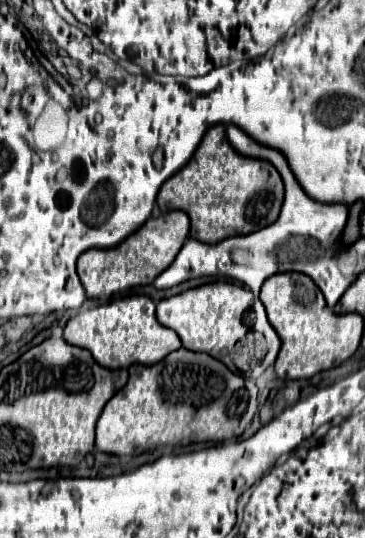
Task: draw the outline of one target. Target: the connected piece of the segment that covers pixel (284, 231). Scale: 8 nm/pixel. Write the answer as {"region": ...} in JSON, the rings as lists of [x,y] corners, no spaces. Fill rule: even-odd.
{"region":[[[229,124],[227,138],[229,138],[231,146],[235,146],[239,150],[239,154],[247,154],[251,158],[269,158],[269,162],[279,170],[279,174],[285,182],[285,202],[283,202],[281,214],[275,224],[271,224],[259,232],[253,232],[247,236],[225,238],[219,244],[205,244],[195,238],[187,238],[187,242],[183,244],[181,252],[177,254],[173,264],[155,278],[153,286],[159,290],[177,286],[189,278],[227,276],[237,282],[243,282],[247,288],[251,288],[255,294],[259,294],[261,284],[269,276],[273,276],[277,272],[303,272],[303,262],[307,262],[307,258],[323,258],[323,254],[327,254],[327,238],[331,238],[331,250],[335,250],[335,246],[341,246],[341,232],[347,222],[347,204],[323,204],[323,202],[309,198],[305,194],[305,190],[301,188],[301,184],[297,182],[297,178],[293,176],[287,158],[279,150],[255,142],[239,126]],[[309,240],[319,242],[319,248],[315,248],[317,250],[315,256],[305,254],[305,252],[313,252],[313,248],[299,248],[301,244],[305,244]]]}

